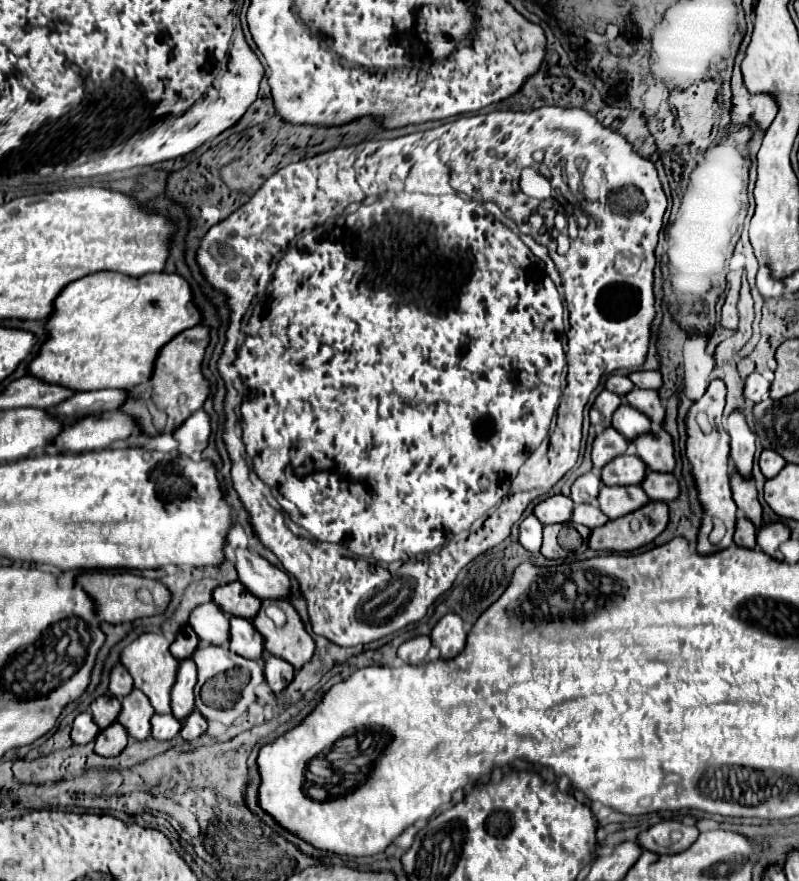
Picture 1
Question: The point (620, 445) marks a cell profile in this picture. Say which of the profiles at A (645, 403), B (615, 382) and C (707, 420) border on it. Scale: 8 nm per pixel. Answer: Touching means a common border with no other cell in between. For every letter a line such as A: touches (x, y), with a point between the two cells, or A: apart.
A: apart
B: apart
C: apart

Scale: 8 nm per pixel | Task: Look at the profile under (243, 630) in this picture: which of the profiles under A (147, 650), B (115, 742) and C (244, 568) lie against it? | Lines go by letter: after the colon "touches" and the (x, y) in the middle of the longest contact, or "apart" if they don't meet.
A: apart
B: apart
C: apart

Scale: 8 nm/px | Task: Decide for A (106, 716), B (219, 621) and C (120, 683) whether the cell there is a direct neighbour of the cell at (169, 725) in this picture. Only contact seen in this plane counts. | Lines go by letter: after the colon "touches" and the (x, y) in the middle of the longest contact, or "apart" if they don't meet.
A: apart
B: apart
C: apart

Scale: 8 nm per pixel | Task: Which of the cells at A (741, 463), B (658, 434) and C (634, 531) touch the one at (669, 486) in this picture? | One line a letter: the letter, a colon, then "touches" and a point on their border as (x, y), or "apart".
A: apart
B: touches (660, 471)
C: touches (659, 500)

